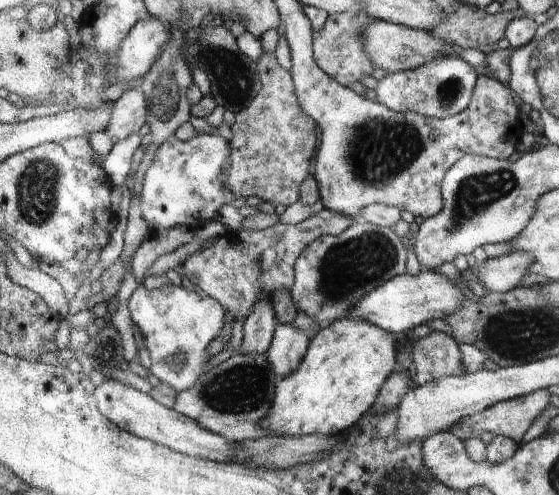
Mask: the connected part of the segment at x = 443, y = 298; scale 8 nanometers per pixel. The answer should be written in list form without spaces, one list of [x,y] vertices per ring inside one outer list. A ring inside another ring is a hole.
[[[422,270],[418,276],[403,273],[366,294],[346,317],[372,323],[389,334],[398,334],[424,325],[433,318],[457,312],[468,298],[462,294],[462,289],[462,285],[456,288],[450,280],[429,270]]]

